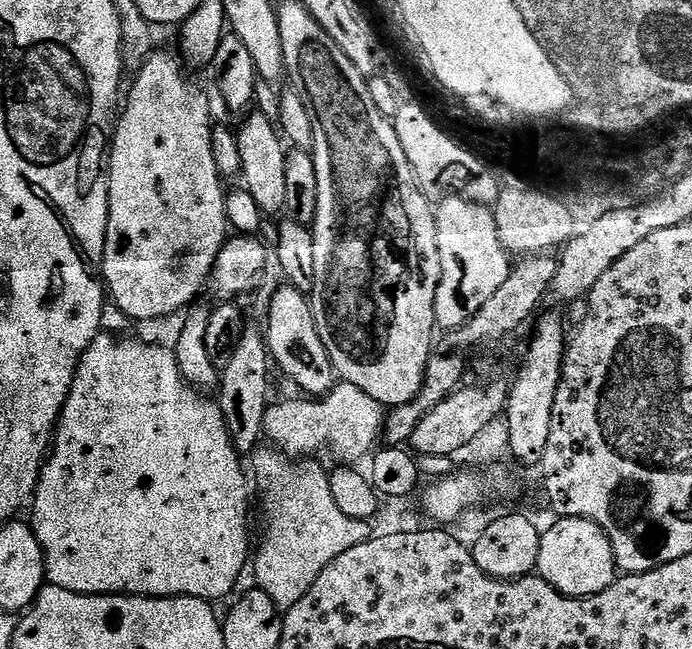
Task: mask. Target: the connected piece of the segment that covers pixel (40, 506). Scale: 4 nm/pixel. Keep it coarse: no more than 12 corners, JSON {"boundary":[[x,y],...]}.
{"boundary":[[171,347],[82,354],[30,501],[47,583],[237,591],[245,461]]}

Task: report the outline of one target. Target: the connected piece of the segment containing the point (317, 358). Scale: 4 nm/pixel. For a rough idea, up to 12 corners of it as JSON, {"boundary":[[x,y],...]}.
{"boundary":[[281,286],[266,315],[271,359],[320,398],[335,368],[309,297]]}

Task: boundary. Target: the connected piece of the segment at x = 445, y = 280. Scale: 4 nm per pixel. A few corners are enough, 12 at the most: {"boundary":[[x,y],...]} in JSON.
{"boundary":[[462,195],[435,205],[436,323],[455,330],[514,264],[496,213]]}

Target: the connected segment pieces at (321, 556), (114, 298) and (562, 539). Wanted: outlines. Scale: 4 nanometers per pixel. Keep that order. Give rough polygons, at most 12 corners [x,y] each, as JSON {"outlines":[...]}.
{"outlines":[[[260,446],[268,511],[255,583],[277,608],[302,602],[338,554],[369,539],[329,473]],[[175,51],[110,141],[102,280],[183,313],[230,235],[212,108]],[[594,521],[543,529],[536,572],[564,596],[598,596],[618,578]]]}

